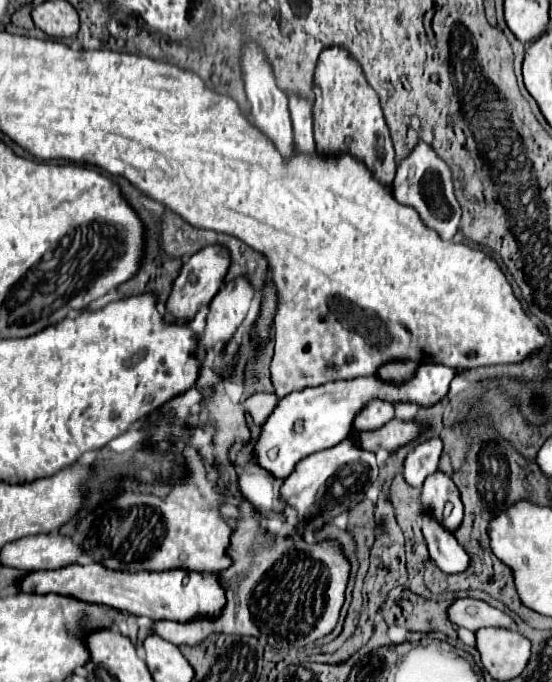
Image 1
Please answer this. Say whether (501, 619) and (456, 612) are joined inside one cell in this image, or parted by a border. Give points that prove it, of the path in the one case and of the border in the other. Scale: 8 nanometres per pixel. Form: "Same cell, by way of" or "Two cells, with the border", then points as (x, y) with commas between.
Same cell, by way of (467, 618)

